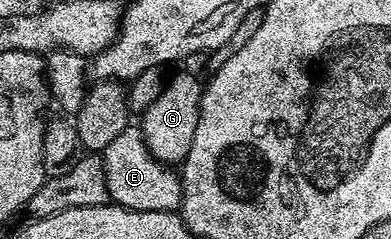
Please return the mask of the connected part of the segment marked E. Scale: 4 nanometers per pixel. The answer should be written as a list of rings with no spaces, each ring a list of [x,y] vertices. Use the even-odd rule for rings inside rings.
[[[129,124],[124,131],[119,132],[110,145],[102,152],[104,166],[106,167],[106,187],[110,191],[110,202],[120,205],[123,209],[130,211],[166,211],[167,213],[177,212],[182,203],[181,174],[176,173],[171,164],[162,162],[154,156],[146,147],[144,137],[135,124]]]

